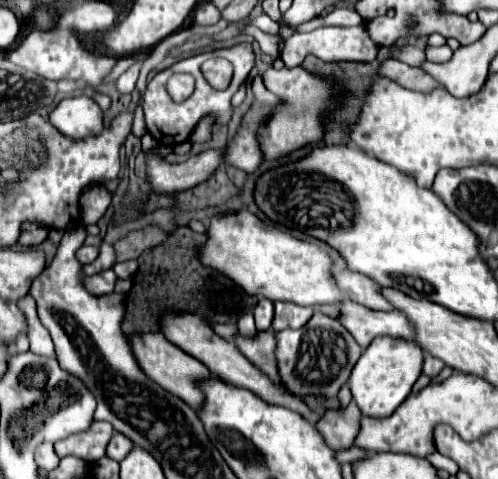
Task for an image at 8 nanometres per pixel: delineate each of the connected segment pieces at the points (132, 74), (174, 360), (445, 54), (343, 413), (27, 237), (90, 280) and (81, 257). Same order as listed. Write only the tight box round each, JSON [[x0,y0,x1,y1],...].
[[118,63,140,93],[128,333,210,409],[426,45,452,63],[314,401,360,449],[18,223,50,245],[84,269,116,295],[76,247,98,265]]

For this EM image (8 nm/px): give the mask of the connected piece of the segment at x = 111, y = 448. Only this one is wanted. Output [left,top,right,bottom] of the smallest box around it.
[106,433,134,461]

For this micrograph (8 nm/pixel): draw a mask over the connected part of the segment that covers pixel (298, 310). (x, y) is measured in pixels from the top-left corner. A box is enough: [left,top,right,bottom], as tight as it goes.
[272,301,314,331]

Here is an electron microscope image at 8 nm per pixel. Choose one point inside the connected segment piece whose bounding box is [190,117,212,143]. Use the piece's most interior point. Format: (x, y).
(202, 132)

